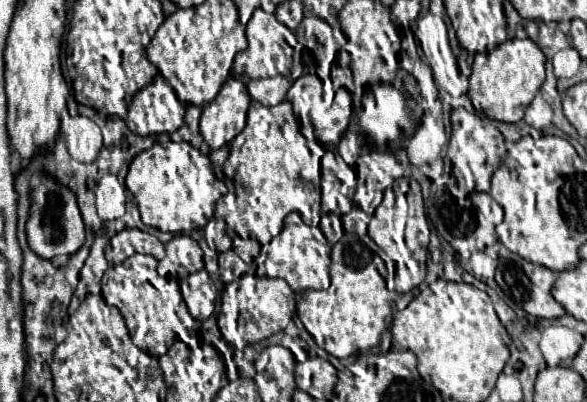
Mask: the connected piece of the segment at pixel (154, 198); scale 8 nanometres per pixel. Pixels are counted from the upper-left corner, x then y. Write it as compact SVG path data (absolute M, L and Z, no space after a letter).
M189 142L153 144L149 150L143 150L141 154L137 154L129 165L125 185L129 192L137 198L137 206L139 206L143 224L159 228L161 232L171 232L171 234L205 228L205 224L213 216L215 202L219 200L219 196L223 196L228 191L225 183L215 177L209 158L205 154L201 154L197 148L193 148Z

